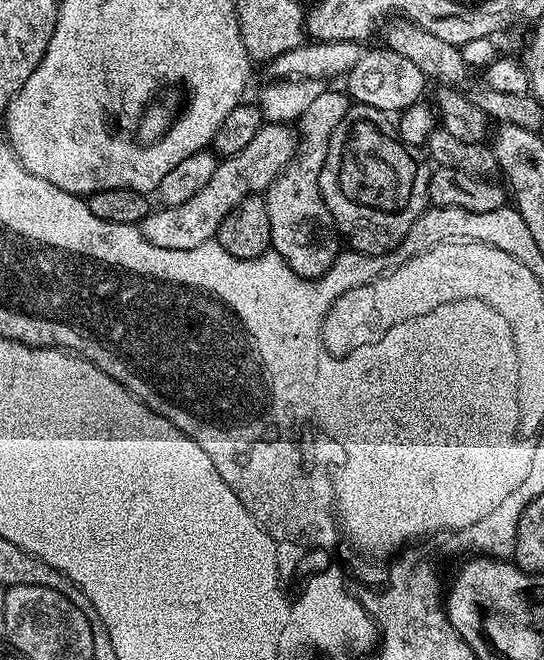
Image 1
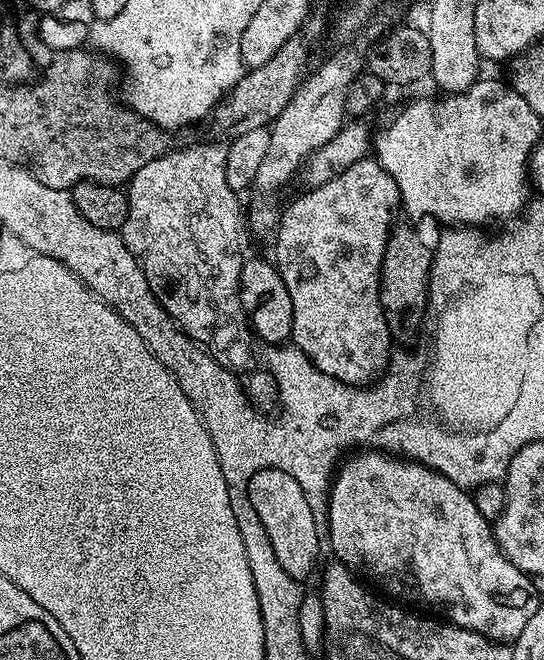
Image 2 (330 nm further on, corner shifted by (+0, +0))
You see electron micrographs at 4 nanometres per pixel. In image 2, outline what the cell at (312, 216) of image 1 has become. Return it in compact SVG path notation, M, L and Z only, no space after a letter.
M365 158L356 164L354 168L348 168L341 176L336 176L330 182L326 182L317 188L304 190L297 200L288 204L288 209L281 211L278 216L278 227L275 229L276 256L274 263L282 274L282 282L286 282L286 290L290 290L290 302L294 302L294 326L292 327L291 343L302 350L302 354L309 354L325 371L333 375L342 376L348 380L364 380L372 372L380 368L387 351L387 333L381 317L384 315L382 302L380 301L380 271L382 270L382 258L386 254L386 242L394 227L392 221L392 207L400 204L400 191L393 178L384 168L376 163L375 159Z

